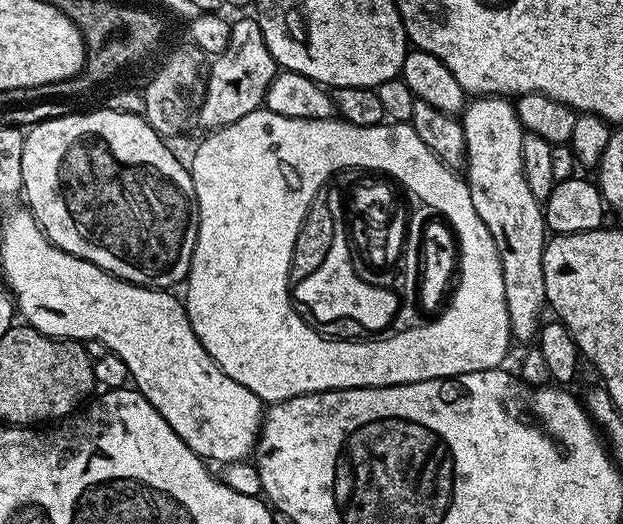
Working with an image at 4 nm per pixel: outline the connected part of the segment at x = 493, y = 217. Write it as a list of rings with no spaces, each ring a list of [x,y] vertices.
[[[502,96],[469,99],[459,121],[466,134],[466,179],[470,202],[474,202],[478,218],[486,222],[486,230],[490,230],[490,238],[494,238],[494,246],[498,246],[498,258],[502,262],[502,286],[506,286],[506,314],[510,314],[510,334],[517,345],[528,346],[537,339],[542,323],[539,316],[546,312],[546,274],[542,270],[546,225],[541,201],[530,194],[530,186],[526,186],[526,174],[522,174],[525,131],[516,113],[515,103]]]

